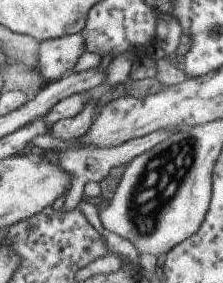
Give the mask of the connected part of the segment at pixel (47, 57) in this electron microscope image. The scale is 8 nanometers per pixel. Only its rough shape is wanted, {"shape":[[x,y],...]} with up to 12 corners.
{"shape":[[81,33],[40,42],[38,70],[57,82],[85,53]]}

